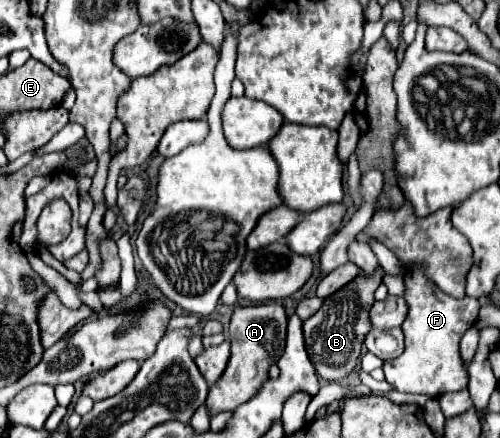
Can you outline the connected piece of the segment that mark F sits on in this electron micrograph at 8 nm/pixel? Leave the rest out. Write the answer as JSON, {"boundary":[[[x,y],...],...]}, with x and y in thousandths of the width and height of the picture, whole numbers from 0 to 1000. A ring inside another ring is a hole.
{"boundary":[[[820,616],[808,630],[812,644],[812,689],[820,699],[812,735],[804,740],[808,758],[808,804],[768,826],[772,872],[780,872],[796,895],[816,900],[860,900],[880,904],[892,895],[916,895],[936,881],[936,845],[920,817],[920,772],[956,726],[956,685],[952,680],[904,680],[860,648],[860,639],[840,616]]]}

